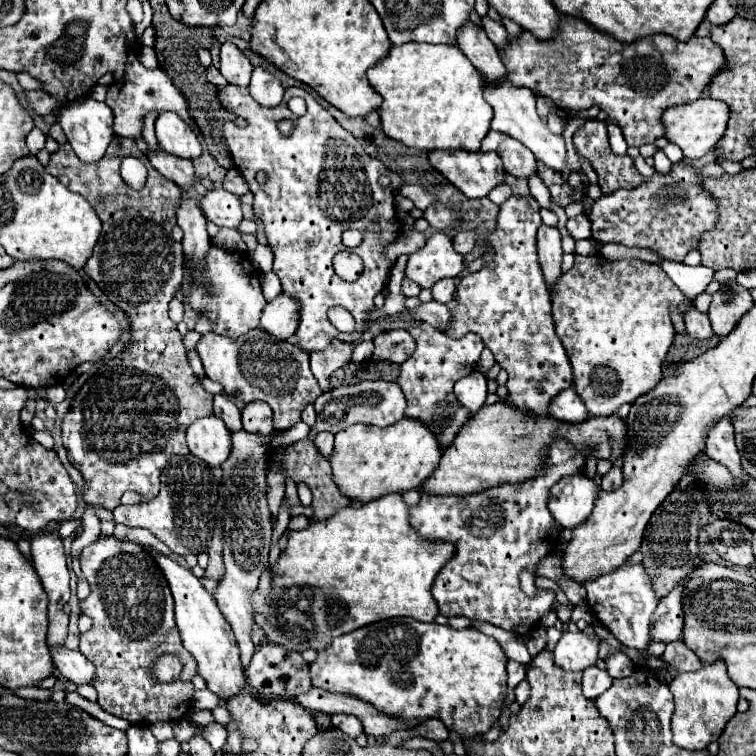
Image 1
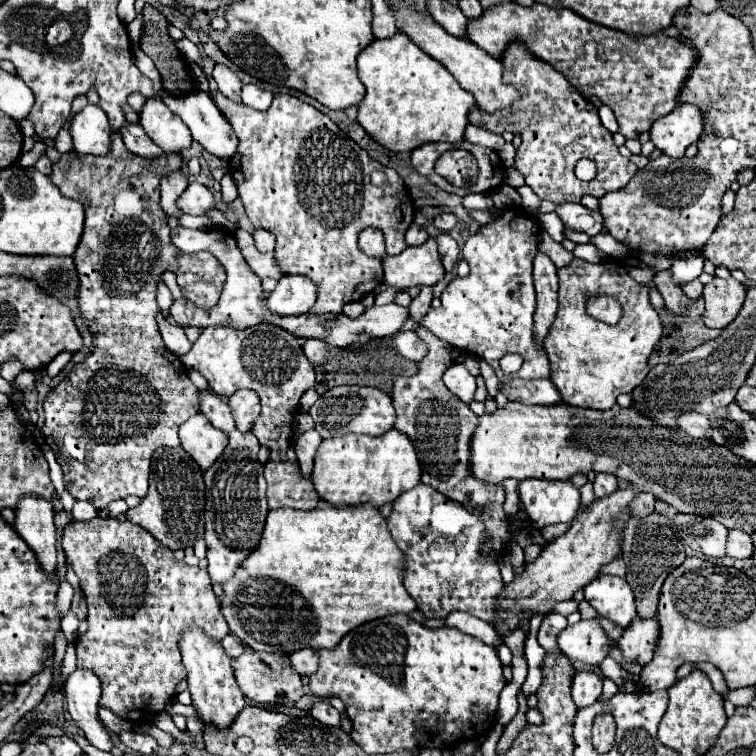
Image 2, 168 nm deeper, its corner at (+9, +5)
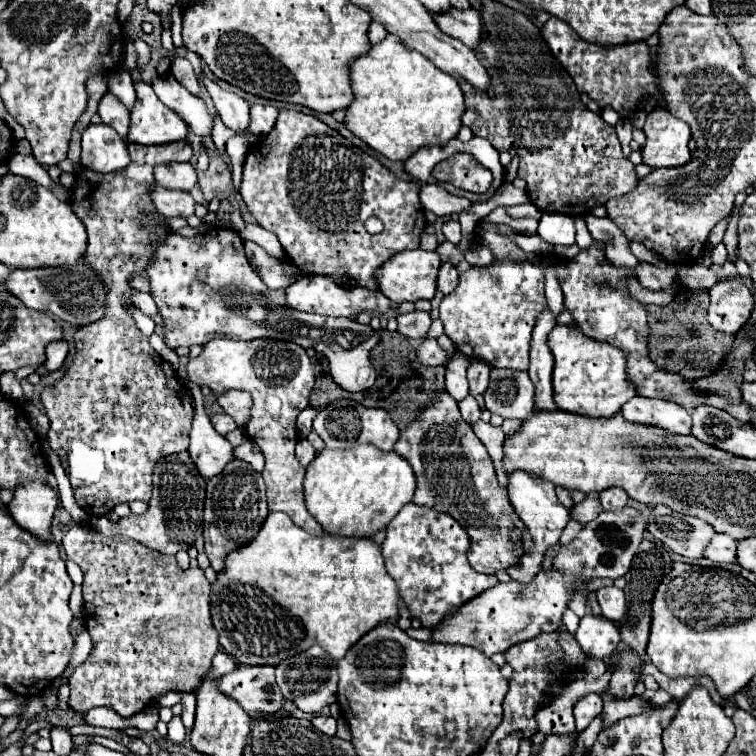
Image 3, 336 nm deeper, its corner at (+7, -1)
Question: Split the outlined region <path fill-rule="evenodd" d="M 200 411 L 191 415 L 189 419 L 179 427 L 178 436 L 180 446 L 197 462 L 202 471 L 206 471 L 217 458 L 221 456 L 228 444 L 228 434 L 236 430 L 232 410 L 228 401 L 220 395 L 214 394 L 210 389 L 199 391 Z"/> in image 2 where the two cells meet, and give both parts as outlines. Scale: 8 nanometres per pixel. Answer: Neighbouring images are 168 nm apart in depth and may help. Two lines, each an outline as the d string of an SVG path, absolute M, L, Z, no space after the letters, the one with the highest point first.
M210 389L199 391L199 398L200 412L207 417L212 426L227 435L236 430L232 410L225 398L214 394Z
M200 411L179 427L180 446L206 471L221 456L228 444L228 435L209 423Z

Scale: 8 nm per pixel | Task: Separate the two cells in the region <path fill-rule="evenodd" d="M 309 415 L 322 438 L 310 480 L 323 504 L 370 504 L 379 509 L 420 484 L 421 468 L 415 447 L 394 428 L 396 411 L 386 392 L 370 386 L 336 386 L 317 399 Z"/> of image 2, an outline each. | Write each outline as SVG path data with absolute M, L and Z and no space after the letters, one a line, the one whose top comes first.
M336 386L320 396L311 406L309 415L314 420L314 430L324 440L348 434L382 436L394 428L396 411L392 397L370 386Z
M392 428L382 436L348 434L322 439L310 480L323 504L335 507L370 504L379 509L420 484L421 468L411 440Z

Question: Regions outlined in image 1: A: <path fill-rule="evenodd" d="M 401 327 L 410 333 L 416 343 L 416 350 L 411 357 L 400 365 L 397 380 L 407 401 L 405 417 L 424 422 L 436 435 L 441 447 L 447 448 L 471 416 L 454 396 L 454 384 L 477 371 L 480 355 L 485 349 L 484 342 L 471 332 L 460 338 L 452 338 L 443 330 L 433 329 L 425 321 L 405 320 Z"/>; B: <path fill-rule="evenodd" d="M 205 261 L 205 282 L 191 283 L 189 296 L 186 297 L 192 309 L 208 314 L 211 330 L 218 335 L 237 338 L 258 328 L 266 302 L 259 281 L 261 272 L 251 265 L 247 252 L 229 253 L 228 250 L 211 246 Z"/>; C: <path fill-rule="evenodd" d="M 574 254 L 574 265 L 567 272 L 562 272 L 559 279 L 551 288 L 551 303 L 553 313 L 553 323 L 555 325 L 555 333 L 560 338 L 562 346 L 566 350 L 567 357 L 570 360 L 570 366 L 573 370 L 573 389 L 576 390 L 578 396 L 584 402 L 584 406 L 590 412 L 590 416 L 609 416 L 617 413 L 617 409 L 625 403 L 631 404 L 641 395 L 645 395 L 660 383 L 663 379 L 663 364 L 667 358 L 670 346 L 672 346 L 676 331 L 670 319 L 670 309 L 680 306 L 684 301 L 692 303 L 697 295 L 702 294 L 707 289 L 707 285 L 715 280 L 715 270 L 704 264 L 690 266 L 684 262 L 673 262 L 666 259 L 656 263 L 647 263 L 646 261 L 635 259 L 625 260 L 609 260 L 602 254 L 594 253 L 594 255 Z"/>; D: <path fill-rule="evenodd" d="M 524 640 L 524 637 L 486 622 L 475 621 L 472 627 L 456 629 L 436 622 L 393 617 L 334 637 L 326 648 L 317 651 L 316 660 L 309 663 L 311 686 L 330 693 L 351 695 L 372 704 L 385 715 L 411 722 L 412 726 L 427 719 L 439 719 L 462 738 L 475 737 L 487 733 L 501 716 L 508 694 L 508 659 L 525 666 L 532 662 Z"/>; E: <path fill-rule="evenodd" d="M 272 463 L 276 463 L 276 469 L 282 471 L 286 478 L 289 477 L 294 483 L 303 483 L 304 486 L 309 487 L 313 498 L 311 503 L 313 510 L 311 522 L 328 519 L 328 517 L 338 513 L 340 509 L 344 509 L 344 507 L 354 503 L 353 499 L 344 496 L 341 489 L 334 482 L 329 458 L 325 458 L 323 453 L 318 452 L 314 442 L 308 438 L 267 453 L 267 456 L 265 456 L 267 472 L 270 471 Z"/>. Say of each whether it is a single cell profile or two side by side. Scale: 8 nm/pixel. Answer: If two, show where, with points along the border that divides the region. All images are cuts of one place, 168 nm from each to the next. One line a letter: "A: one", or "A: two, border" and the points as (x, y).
A: one
B: one
C: two, border (659, 262), (658, 264), (661, 269), (674, 282), (686, 300)
D: two, border (472, 626), (491, 636), (508, 658)
E: one

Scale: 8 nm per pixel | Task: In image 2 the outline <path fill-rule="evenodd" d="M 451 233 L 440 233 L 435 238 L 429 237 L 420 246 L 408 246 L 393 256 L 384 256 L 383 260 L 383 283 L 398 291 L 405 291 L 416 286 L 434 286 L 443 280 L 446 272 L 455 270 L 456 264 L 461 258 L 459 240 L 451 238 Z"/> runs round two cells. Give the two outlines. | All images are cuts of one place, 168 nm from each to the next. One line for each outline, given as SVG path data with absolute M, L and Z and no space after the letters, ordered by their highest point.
M440 233L434 239L438 245L439 255L441 256L441 262L446 272L452 272L455 270L456 264L461 258L461 251L459 247L459 240L456 241L451 238L451 233Z
M431 237L420 246L408 246L400 254L385 255L382 260L383 283L398 291L434 286L442 282L446 273L437 242Z

